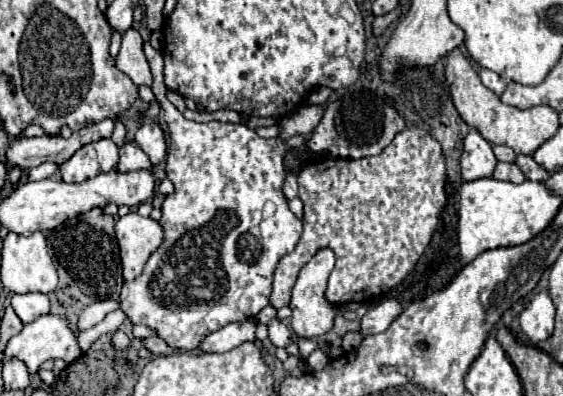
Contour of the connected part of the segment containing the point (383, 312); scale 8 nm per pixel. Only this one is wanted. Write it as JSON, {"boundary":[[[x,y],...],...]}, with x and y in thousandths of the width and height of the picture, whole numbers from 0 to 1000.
{"boundary":[[[684,755],[677,760],[670,775],[655,780],[645,806],[641,806],[641,841],[652,846],[666,846],[666,841],[680,841],[691,831],[691,821],[712,795],[716,785],[716,765],[709,755]]]}

